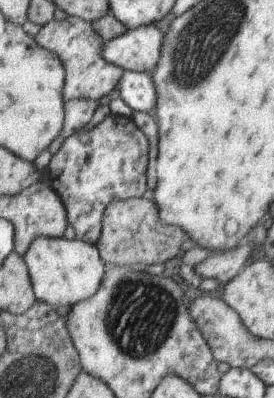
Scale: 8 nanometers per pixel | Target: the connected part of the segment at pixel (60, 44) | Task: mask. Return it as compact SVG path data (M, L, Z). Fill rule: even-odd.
M69 16L62 21L54 20L40 29L36 39L41 46L56 52L65 64L64 100L91 98L99 102L122 78L122 68L102 56L104 42L90 22Z

